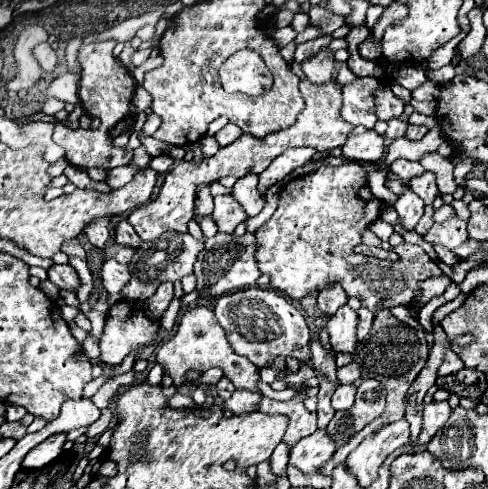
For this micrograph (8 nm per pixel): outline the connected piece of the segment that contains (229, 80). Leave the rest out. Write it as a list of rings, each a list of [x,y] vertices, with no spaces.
[[[252,49],[234,53],[220,67],[220,79],[227,92],[243,92],[250,96],[260,96],[273,85],[273,76],[264,59]]]

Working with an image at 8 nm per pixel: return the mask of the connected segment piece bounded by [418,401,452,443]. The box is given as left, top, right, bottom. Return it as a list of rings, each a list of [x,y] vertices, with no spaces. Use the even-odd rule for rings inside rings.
[[[432,401],[428,405],[424,405],[424,425],[422,425],[422,433],[418,437],[418,443],[428,443],[434,433],[446,423],[446,419],[450,417],[450,405],[448,401]]]

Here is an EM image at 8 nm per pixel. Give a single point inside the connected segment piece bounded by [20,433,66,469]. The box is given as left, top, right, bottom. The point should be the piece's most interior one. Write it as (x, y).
(45, 452)

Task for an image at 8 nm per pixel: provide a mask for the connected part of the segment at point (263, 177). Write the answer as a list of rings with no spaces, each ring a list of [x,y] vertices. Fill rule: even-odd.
[[[296,147],[296,149],[284,151],[280,157],[276,157],[276,159],[266,167],[266,171],[260,173],[258,193],[264,197],[264,193],[266,193],[268,187],[272,187],[274,183],[278,183],[278,181],[284,179],[286,175],[290,175],[294,169],[302,167],[304,163],[308,163],[314,155],[316,155],[316,149],[312,149],[312,147]]]

